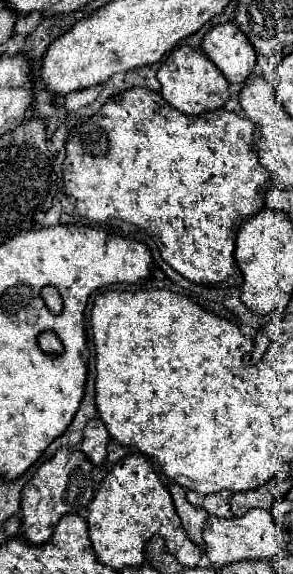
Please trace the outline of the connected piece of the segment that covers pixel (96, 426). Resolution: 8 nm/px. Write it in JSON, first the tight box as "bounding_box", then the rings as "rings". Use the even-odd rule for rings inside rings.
{"bounding_box":[80,420,110,464],"rings":[[[90,420],[86,424],[86,430],[84,430],[84,440],[80,444],[80,450],[86,454],[86,458],[90,458],[92,464],[102,464],[104,458],[106,458],[106,444],[110,440],[110,434],[104,426],[102,420]]]}

